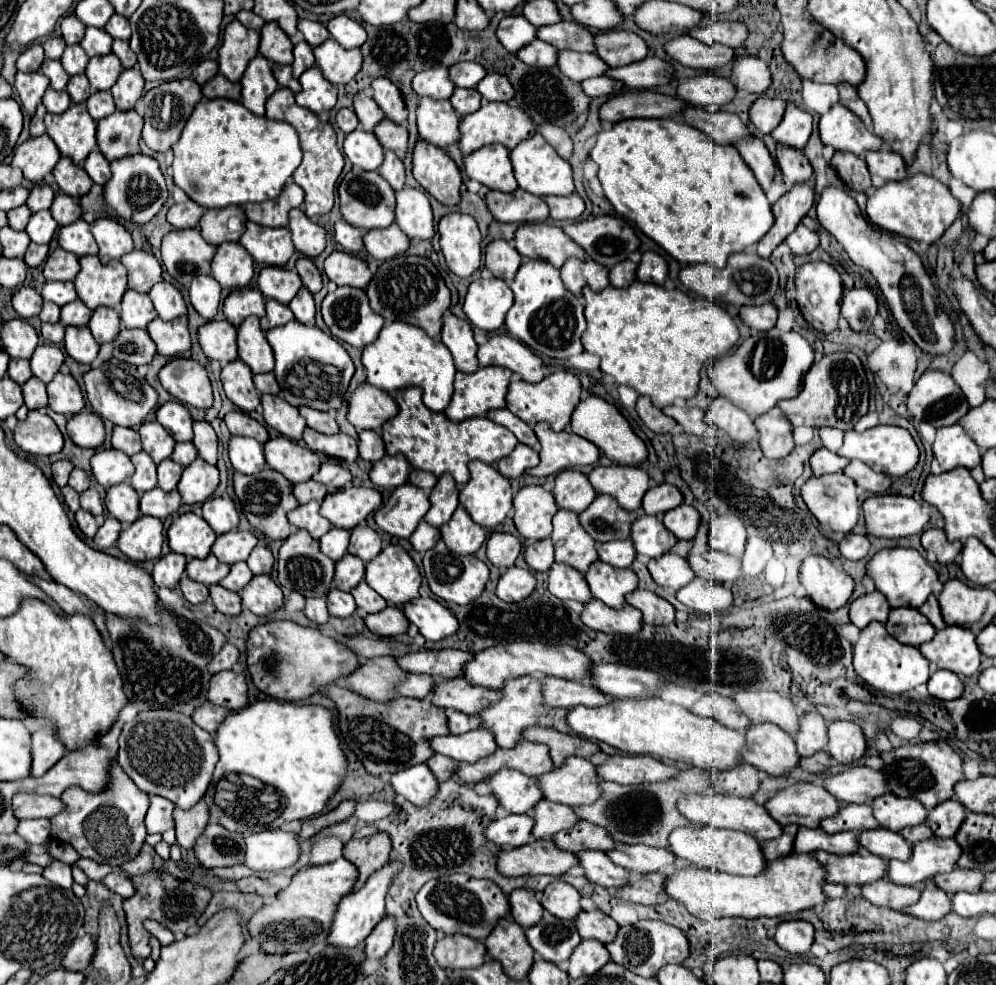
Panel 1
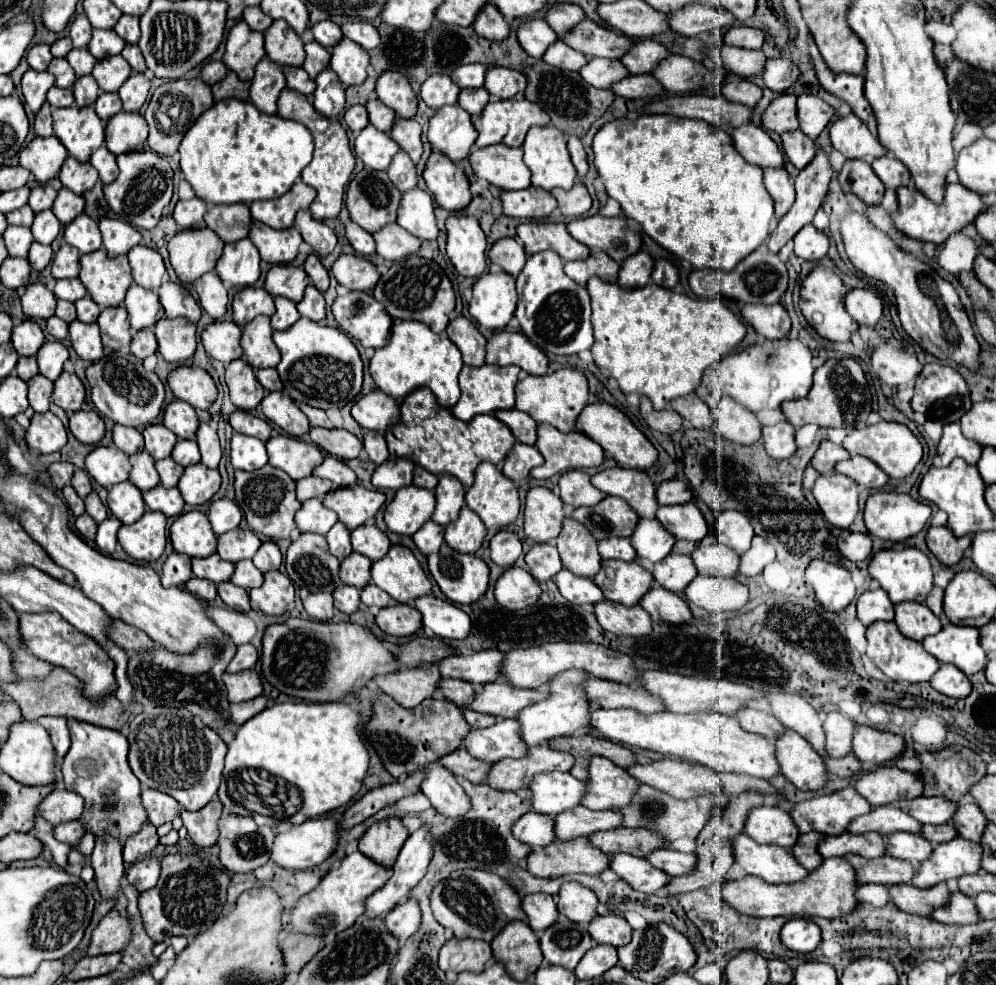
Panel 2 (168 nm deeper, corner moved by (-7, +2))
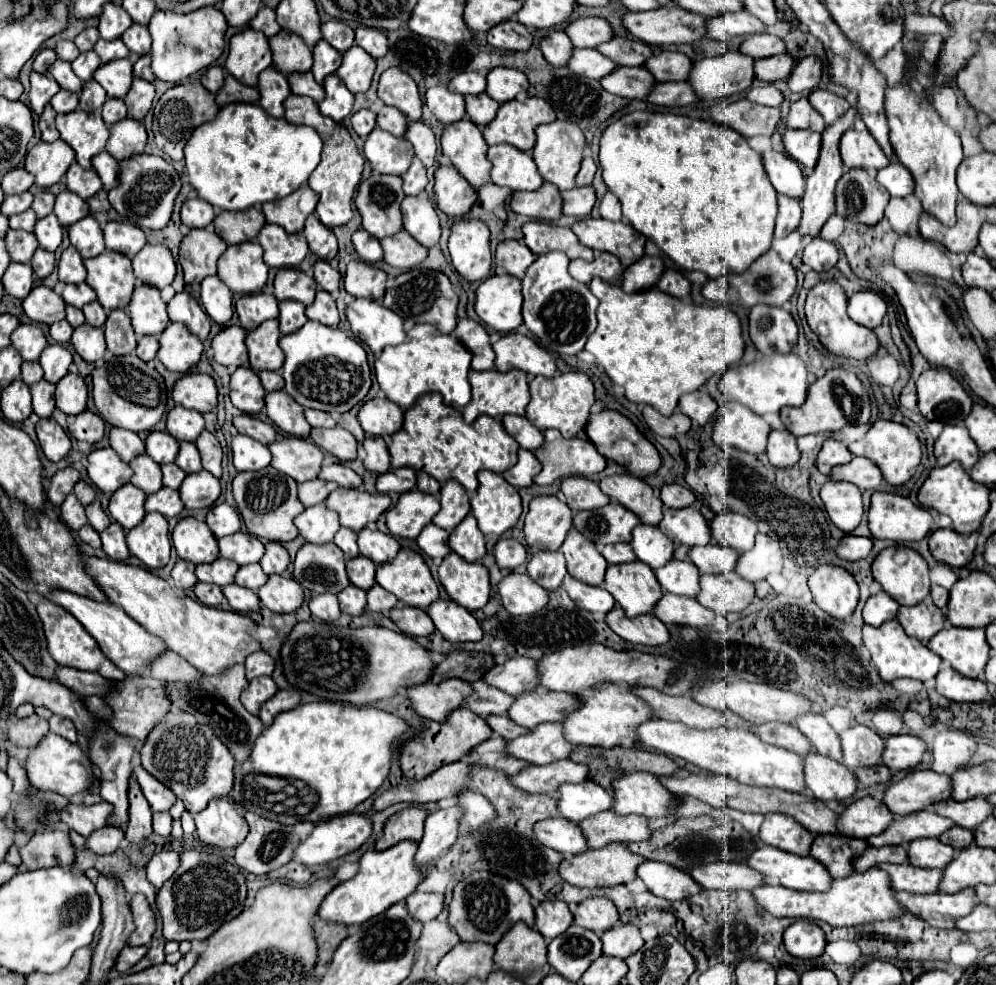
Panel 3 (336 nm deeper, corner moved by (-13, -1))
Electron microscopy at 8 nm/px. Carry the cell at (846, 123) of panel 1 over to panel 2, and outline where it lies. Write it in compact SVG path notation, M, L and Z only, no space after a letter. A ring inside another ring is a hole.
M854 114L832 122L830 142L844 158L862 158L866 162L872 162L874 158L880 158L888 152L880 140L870 134L866 124Z

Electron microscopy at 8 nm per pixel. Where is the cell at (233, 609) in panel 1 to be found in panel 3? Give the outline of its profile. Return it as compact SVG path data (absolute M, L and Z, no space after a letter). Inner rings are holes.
M232 583L232 585L222 587L222 591L224 591L224 597L228 599L228 603L232 605L232 609L238 613L254 613L260 609L260 599L250 589L244 589L244 587Z

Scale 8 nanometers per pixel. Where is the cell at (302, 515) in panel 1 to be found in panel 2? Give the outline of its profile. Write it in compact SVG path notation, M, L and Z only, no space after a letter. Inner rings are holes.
M312 498L302 504L302 508L296 512L296 524L300 532L316 532L316 534L328 534L328 530L338 522L336 512L322 506L322 500Z

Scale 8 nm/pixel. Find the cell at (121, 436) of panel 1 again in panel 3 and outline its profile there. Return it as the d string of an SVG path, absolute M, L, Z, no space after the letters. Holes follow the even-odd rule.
M112 429L108 437L110 437L110 447L126 463L130 459L134 459L134 457L138 457L138 455L144 453L144 441L134 431L128 431L128 429Z

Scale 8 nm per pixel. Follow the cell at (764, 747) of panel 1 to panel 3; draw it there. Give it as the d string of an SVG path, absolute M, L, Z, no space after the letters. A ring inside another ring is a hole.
M810 753L808 757L804 757L804 773L806 787L820 801L844 801L852 797L858 789L856 775L852 769L818 753Z

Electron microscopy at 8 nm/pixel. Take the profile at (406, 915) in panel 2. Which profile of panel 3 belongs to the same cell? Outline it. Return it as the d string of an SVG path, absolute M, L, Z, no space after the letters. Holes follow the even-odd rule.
M416 891L412 893L408 899L408 911L414 919L426 923L434 917L440 915L440 911L444 909L444 893L424 893L424 891Z

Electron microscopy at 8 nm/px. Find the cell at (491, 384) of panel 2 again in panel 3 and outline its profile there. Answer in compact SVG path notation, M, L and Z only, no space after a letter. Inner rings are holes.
M470 369L470 385L472 385L472 399L470 403L464 407L464 421L472 423L476 421L480 415L490 415L490 417L502 417L502 415L524 415L524 409L530 401L530 393L528 393L528 379L524 371L508 371L508 373L500 373L496 369L490 371L474 371Z

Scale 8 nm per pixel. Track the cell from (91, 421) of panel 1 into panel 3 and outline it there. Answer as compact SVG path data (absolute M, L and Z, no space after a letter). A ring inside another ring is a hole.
M82 411L80 415L76 415L72 419L72 423L68 425L68 431L74 439L78 441L86 441L86 443L98 443L104 437L104 421L100 415L90 413L90 411Z

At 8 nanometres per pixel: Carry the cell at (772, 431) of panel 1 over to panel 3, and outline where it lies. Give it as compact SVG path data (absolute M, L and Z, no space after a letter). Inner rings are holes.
M786 429L770 433L766 453L768 453L768 459L770 459L770 463L774 467L792 467L800 459L800 451L796 447L796 439Z

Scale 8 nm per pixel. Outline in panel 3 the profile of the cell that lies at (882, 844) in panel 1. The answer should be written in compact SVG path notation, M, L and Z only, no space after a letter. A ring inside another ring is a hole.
M916 839L908 845L908 861L914 867L936 867L944 869L952 859L956 851L938 839Z

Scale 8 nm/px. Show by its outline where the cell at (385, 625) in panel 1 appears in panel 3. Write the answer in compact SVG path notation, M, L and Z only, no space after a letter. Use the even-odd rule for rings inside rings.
M400 605L390 611L390 619L398 625L398 629L410 637L424 637L434 631L434 623L428 617L426 611L418 607L408 607Z

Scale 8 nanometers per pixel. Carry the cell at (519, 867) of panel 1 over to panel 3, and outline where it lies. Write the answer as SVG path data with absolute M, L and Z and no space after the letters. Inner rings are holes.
M610 843L602 849L588 849L576 857L566 857L560 865L560 877L576 887L614 887L636 879L636 867L644 863L642 855L626 849L624 843Z

